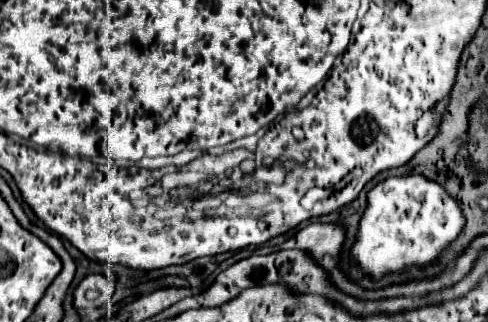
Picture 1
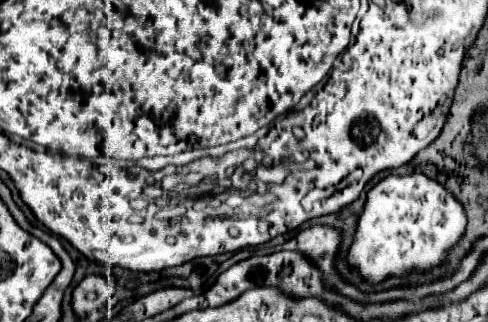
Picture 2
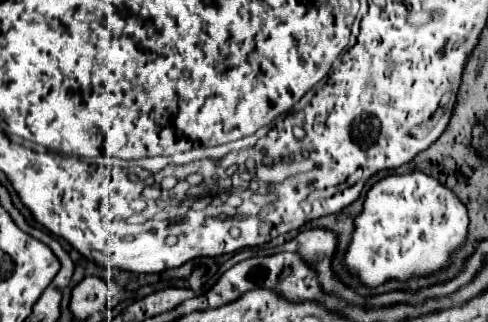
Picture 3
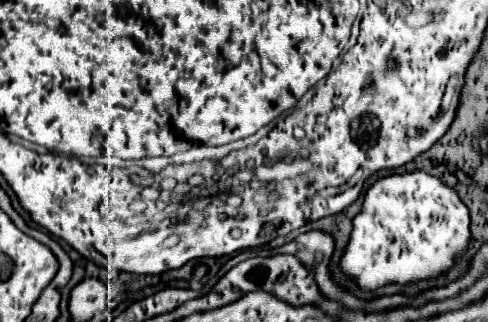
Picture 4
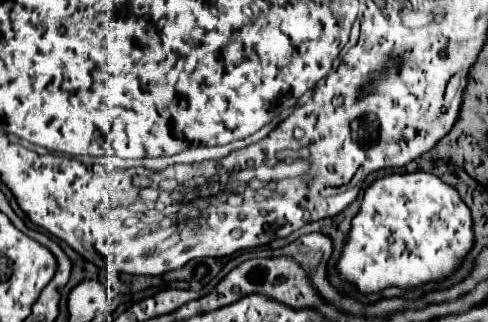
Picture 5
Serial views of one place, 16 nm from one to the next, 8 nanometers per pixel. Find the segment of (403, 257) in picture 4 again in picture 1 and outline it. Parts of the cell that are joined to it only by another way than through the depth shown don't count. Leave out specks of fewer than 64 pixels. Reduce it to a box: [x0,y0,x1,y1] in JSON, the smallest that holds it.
[352,176,464,281]

